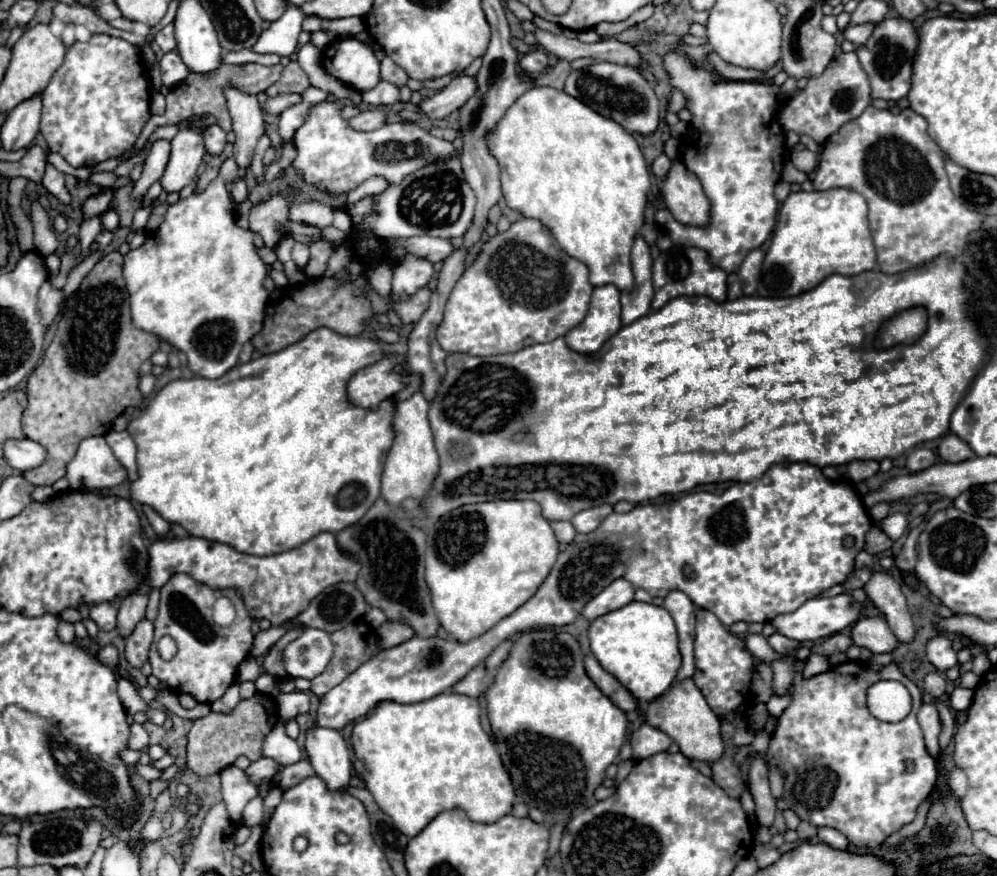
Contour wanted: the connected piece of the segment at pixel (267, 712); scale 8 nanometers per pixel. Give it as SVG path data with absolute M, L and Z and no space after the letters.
M256 692L248 700L240 700L238 706L228 712L210 712L204 718L194 720L192 730L188 732L188 768L200 776L218 774L224 768L232 766L238 756L248 756L250 760L256 760L262 756L262 742L266 734L272 730L270 716L274 714L274 706L268 696Z

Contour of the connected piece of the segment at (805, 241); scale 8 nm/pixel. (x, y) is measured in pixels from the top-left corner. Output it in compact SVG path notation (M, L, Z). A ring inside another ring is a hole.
M852 190L792 192L780 206L778 222L762 262L760 296L786 298L816 288L832 274L856 276L876 266L866 200Z

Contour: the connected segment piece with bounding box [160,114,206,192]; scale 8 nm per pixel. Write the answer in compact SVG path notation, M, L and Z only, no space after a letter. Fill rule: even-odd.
M206 114L190 116L186 120L188 126L182 128L172 138L170 162L166 166L164 176L160 178L166 192L180 192L184 186L188 186L194 180L198 166L204 162L204 156L206 156L204 130L206 130L206 126L204 128L194 128L194 124L204 116Z

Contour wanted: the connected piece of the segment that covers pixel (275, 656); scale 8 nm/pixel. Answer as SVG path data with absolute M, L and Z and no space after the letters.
M300 630L288 632L286 636L282 636L282 638L270 648L270 652L264 656L264 672L266 672L266 674L270 674L270 676L274 676L274 678L286 678L286 670L284 670L284 666L282 666L282 650L284 650L284 646L286 646L290 640L298 638L298 634L300 634Z

